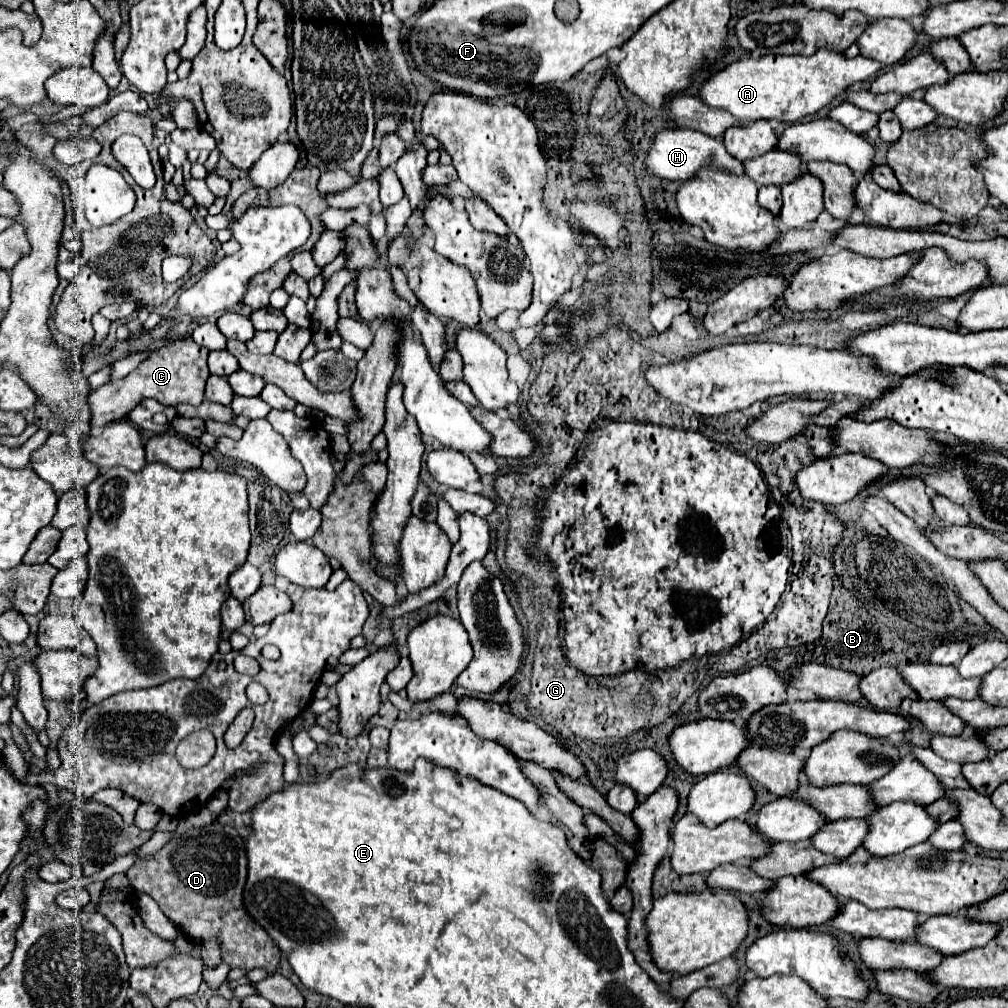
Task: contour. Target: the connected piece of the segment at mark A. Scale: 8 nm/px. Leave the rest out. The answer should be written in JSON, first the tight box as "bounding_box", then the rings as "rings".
{"bounding_box":[701,49,881,125],"rings":[[[819,49],[811,57],[801,55],[765,55],[759,59],[741,59],[715,73],[701,89],[701,101],[711,107],[729,111],[743,123],[757,119],[779,119],[787,125],[801,121],[807,115],[815,115],[829,105],[837,95],[847,91],[853,83],[867,81],[881,71],[881,63],[863,55],[847,59],[843,53]]]}

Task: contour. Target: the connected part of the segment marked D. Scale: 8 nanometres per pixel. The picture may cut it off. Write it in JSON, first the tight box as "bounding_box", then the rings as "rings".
{"bounding_box":[125,823,281,975],"rings":[[[211,823],[207,827],[191,827],[185,833],[173,837],[169,843],[165,843],[153,857],[135,861],[125,875],[137,893],[151,895],[161,907],[161,911],[165,913],[165,917],[173,921],[177,929],[187,933],[195,943],[203,943],[211,935],[217,935],[221,939],[223,961],[229,967],[241,967],[245,971],[259,967],[259,969],[265,969],[269,975],[275,973],[281,951],[275,945],[275,941],[269,937],[269,933],[243,907],[243,887],[247,879],[247,853],[245,853],[245,839],[239,835],[239,831],[233,825]]]}

